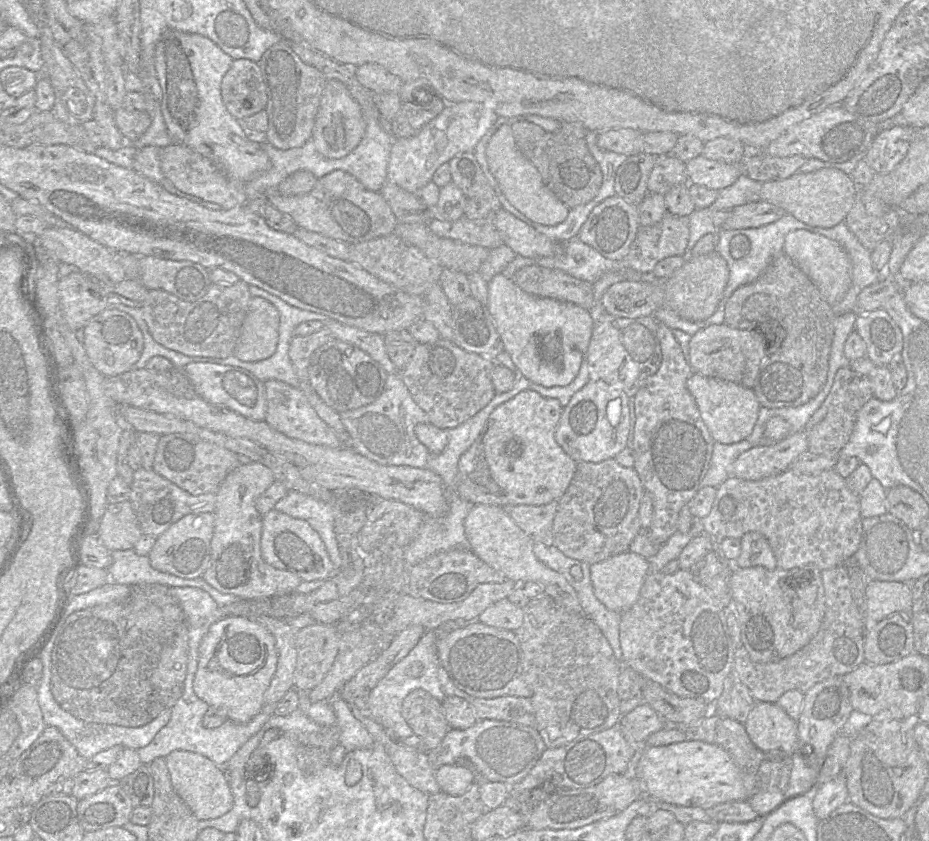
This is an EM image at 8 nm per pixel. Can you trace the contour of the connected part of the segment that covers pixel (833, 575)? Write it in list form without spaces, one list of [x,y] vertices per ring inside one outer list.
[[[839,565],[823,570],[821,578],[825,591],[825,616],[817,634],[807,645],[794,654],[772,663],[752,661],[743,646],[735,650],[733,675],[736,680],[747,686],[756,702],[776,703],[789,690],[797,690],[805,694],[817,683],[833,676],[844,676],[865,662],[864,615],[853,600],[848,568],[845,565]]]

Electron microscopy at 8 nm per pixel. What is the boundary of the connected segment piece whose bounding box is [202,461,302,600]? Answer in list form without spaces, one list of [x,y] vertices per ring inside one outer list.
[[[243,461],[228,474],[216,492],[211,558],[202,577],[221,593],[246,600],[269,599],[295,592],[302,582],[296,574],[267,564],[261,555],[262,516],[255,503],[274,481],[272,471],[265,465]]]

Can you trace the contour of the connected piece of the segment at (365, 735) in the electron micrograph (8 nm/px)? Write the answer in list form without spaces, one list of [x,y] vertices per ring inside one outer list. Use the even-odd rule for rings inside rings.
[[[340,696],[329,700],[336,716],[336,725],[340,730],[339,744],[347,752],[356,749],[370,749],[375,740],[366,727],[353,715],[350,704]]]

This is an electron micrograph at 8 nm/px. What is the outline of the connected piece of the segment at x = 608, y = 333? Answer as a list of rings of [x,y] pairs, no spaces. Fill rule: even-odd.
[[[653,315],[638,318],[600,316],[594,322],[592,336],[585,355],[590,380],[601,380],[617,387],[633,399],[643,382],[654,375],[662,363],[658,321]]]

